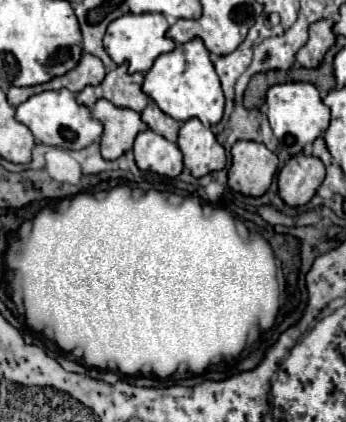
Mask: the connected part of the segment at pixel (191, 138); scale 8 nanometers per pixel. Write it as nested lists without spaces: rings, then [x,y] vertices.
[[[191,118],[181,126],[177,146],[183,154],[185,168],[195,178],[221,170],[227,164],[223,146],[217,142],[211,128],[203,126],[197,118]]]

